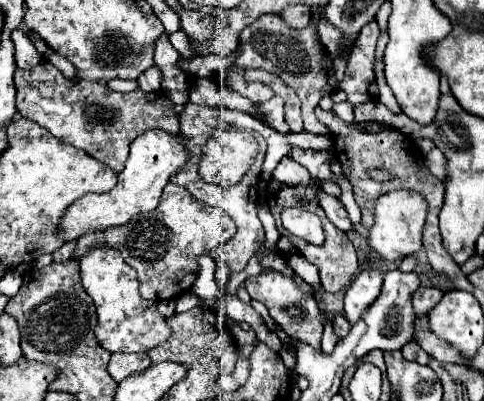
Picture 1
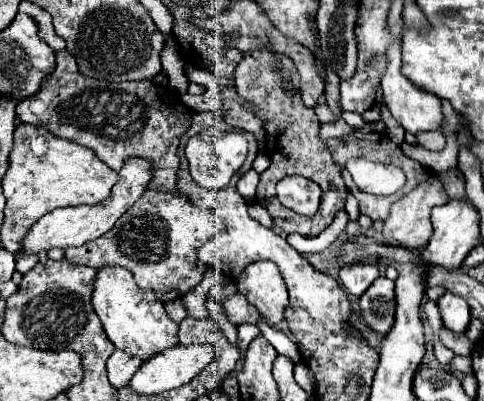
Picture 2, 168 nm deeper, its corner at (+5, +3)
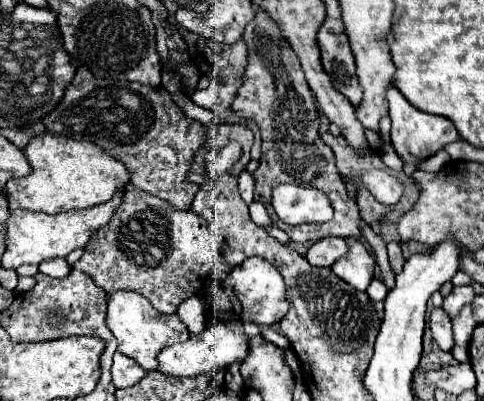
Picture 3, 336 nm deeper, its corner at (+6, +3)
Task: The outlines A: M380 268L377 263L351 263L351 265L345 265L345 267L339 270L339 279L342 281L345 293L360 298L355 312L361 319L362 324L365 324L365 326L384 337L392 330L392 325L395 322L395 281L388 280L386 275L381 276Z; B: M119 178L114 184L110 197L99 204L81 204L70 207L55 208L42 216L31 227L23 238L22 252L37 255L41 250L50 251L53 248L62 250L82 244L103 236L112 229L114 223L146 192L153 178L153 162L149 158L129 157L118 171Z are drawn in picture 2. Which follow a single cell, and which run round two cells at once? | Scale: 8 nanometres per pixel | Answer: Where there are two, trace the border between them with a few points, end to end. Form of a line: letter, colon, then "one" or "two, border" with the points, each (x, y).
A: two, border (380, 274), (361, 294), (361, 297)
B: one

